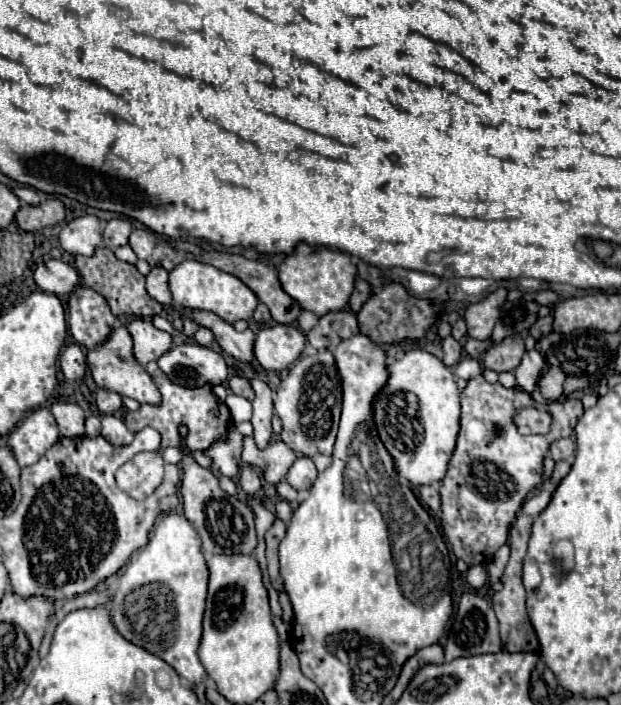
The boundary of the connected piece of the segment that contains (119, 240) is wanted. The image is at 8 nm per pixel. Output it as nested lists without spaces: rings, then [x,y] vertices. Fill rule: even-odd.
[[[112,219],[108,221],[106,229],[104,229],[104,245],[108,249],[118,249],[128,245],[128,237],[130,237],[132,225],[128,219]]]

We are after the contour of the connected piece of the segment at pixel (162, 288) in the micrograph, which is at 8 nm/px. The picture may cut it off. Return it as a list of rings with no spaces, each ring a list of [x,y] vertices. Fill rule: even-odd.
[[[154,267],[146,275],[146,289],[148,289],[148,295],[154,297],[158,303],[162,303],[164,307],[170,307],[172,295],[168,289],[168,271],[164,267]]]

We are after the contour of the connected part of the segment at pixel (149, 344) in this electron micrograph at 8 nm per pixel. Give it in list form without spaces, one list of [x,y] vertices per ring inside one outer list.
[[[134,319],[126,329],[134,339],[134,359],[138,359],[142,367],[146,367],[150,361],[156,361],[172,347],[172,337],[164,331],[158,331],[144,319]]]

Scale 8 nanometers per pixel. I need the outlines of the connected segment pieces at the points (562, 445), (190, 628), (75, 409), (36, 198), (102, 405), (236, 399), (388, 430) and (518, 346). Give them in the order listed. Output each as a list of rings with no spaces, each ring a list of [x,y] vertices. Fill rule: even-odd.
[[[566,437],[566,439],[558,439],[558,441],[552,443],[550,453],[552,453],[552,459],[554,459],[554,461],[568,459],[568,457],[574,453],[574,441],[572,441],[570,437]]]
[[[164,515],[148,545],[126,565],[112,597],[112,623],[130,643],[164,659],[188,683],[198,685],[204,667],[196,655],[202,637],[202,613],[208,569],[200,553],[200,537],[184,515]]]
[[[52,403],[50,410],[60,427],[60,437],[82,437],[84,435],[84,411],[78,405]]]
[[[14,187],[12,191],[14,191],[14,195],[16,195],[22,203],[28,203],[28,205],[38,205],[38,203],[42,201],[40,193],[38,193],[36,189],[32,189],[32,187]]]
[[[96,389],[94,393],[94,401],[96,401],[96,407],[102,411],[102,413],[114,413],[122,407],[122,399],[118,393],[114,391],[106,391],[106,389]]]
[[[228,393],[228,397],[226,397],[224,403],[228,405],[234,423],[250,421],[250,417],[252,417],[252,403],[250,403],[246,397],[242,397],[242,395],[234,395],[234,393]]]
[[[412,349],[404,353],[404,357],[390,363],[386,387],[382,387],[382,391],[376,395],[372,411],[378,437],[392,455],[396,473],[402,479],[406,479],[412,485],[430,485],[444,477],[460,429],[460,391],[456,387],[452,371],[436,355],[424,349]]]
[[[512,335],[502,339],[500,343],[492,345],[486,353],[484,353],[484,367],[492,369],[496,373],[502,371],[514,371],[524,355],[524,339],[520,335]]]

